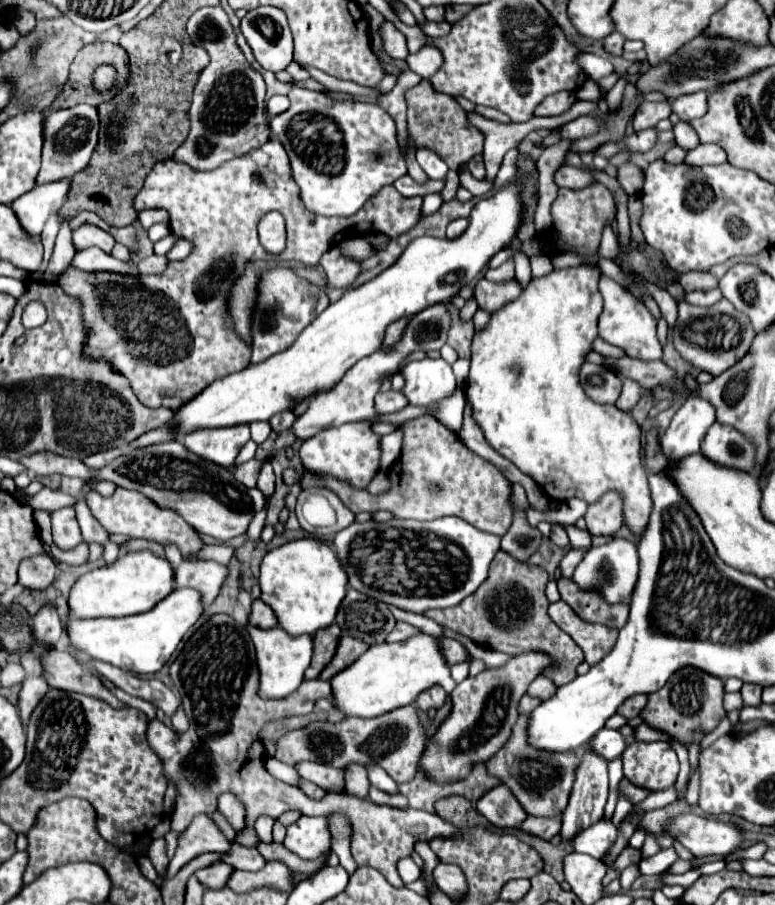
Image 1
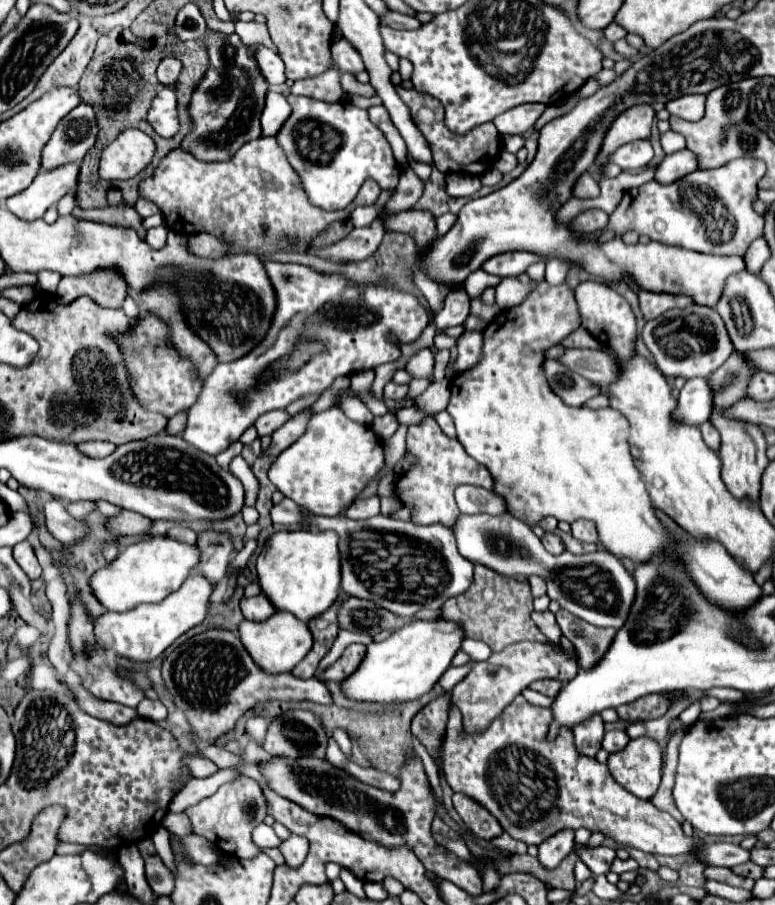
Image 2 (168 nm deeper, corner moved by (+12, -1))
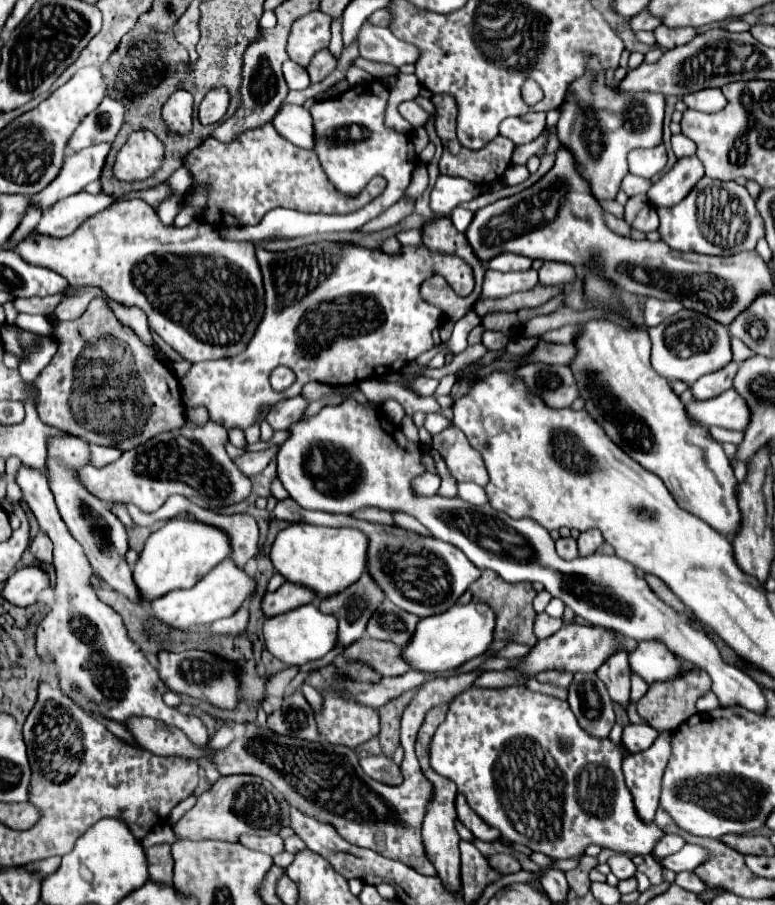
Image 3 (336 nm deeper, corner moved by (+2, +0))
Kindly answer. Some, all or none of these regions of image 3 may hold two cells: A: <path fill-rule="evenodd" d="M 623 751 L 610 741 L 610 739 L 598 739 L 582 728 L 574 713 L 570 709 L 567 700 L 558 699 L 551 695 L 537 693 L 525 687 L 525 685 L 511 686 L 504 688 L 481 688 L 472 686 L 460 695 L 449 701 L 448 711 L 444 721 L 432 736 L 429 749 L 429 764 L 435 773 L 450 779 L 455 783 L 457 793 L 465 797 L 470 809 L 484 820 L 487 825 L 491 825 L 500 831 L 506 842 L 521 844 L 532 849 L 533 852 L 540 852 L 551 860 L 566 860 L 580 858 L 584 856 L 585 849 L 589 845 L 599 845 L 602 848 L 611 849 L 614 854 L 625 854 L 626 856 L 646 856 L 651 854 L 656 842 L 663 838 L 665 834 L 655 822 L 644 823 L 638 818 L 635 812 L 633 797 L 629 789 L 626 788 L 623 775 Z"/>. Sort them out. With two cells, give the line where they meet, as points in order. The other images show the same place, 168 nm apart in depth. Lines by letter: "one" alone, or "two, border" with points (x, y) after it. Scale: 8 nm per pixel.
A: one

